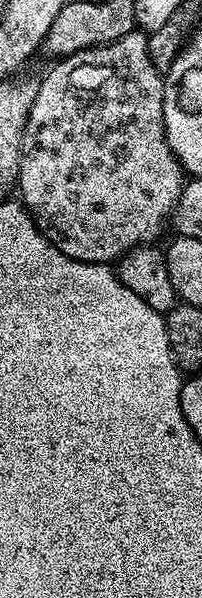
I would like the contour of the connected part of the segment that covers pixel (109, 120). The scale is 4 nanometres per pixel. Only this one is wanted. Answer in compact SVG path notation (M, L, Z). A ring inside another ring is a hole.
M139 29L130 31L125 37L114 39L112 43L100 43L97 47L90 47L73 53L70 57L60 58L56 63L59 64L49 68L47 76L44 74L40 78L37 97L33 101L33 109L29 113L23 130L23 156L19 166L17 188L19 187L20 193L23 194L21 202L31 212L31 218L35 220L39 232L57 249L61 249L61 253L77 261L111 265L122 259L133 248L156 242L155 238L162 233L163 226L165 228L168 226L177 201L183 192L185 172L179 163L179 158L175 156L169 145L163 124L164 76L153 65L149 57L147 35Z

